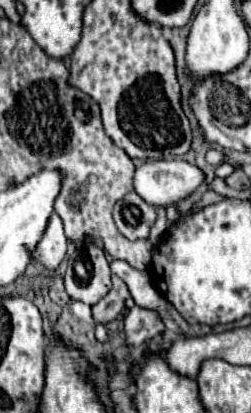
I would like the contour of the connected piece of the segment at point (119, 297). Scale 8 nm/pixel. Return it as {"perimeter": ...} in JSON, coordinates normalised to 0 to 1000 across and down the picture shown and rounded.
{"perimeter":[[[442,671],[450,676],[450,695],[442,705],[386,734],[371,738],[371,772],[386,782],[434,782],[450,777],[498,743],[498,724],[514,719],[514,700],[498,695],[498,685],[474,671]]]}

